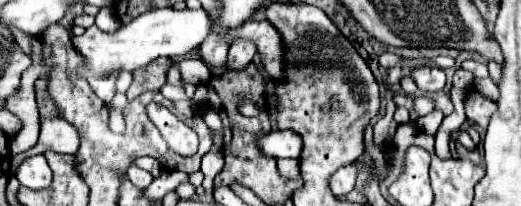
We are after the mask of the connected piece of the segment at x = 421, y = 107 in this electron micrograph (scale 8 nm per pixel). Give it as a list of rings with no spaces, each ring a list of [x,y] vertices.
[[[418,97],[418,101],[414,101],[414,113],[416,113],[418,117],[430,113],[432,109],[434,109],[434,103],[432,103],[432,99],[428,99],[428,97]]]

